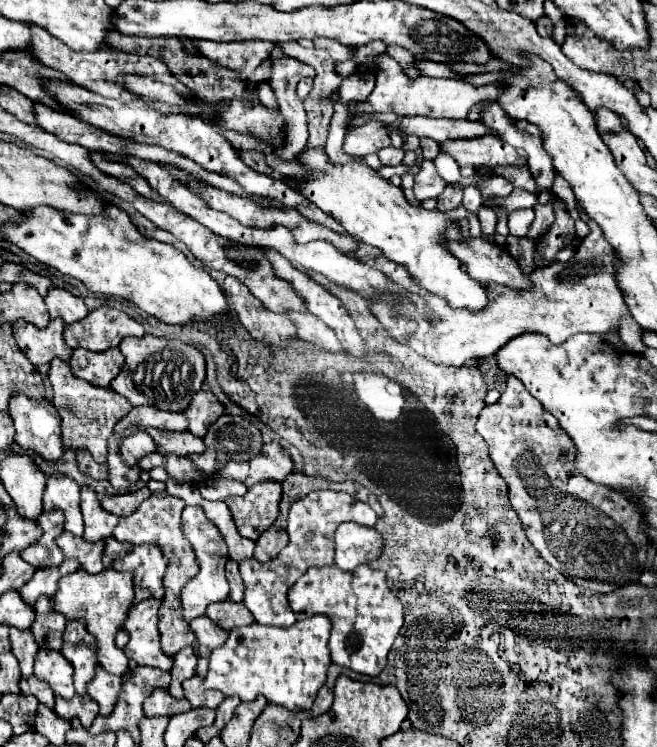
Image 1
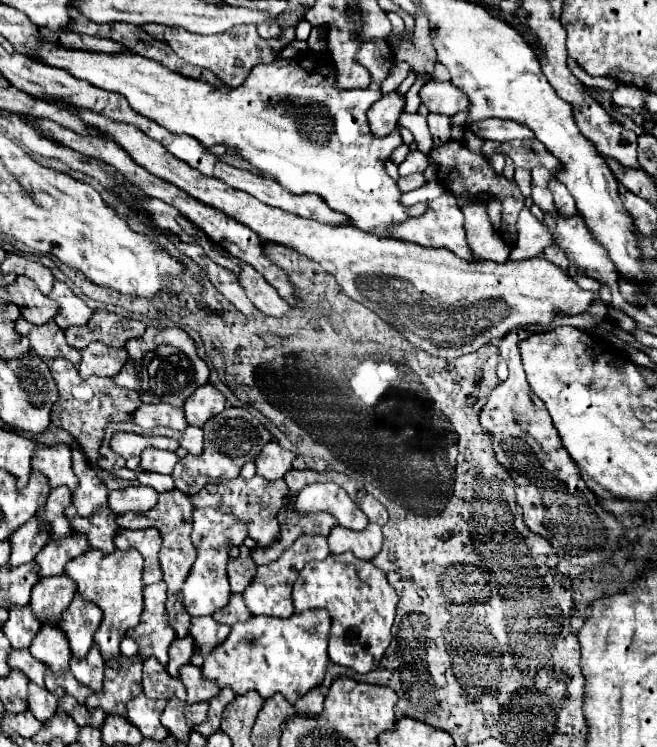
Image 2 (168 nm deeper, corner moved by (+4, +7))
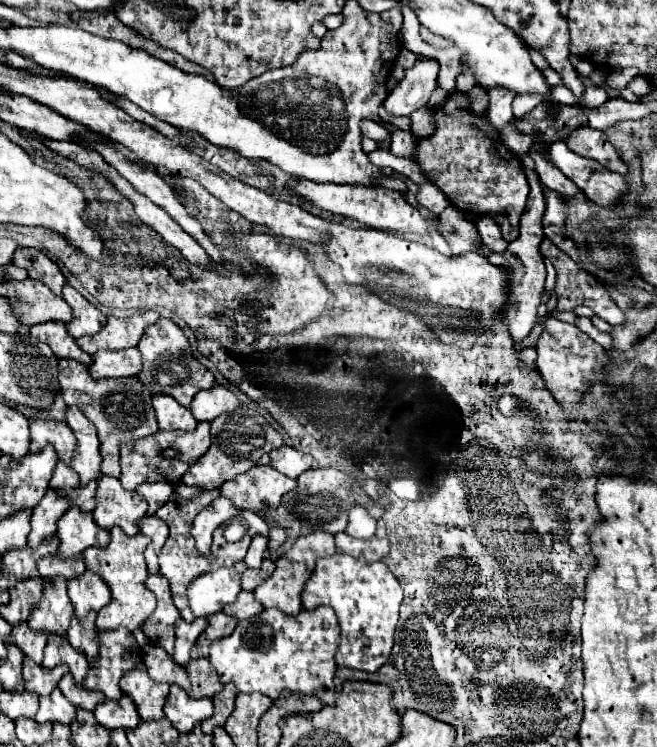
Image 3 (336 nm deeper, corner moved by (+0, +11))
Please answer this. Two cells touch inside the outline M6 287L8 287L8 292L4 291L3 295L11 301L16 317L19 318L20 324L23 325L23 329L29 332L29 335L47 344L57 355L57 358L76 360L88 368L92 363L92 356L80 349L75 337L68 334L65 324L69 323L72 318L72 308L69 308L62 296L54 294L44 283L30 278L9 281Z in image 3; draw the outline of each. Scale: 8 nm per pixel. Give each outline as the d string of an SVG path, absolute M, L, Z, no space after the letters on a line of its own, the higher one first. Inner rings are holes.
M34 279L9 281L6 285L8 292L3 295L11 301L16 317L19 318L23 329L33 327L48 321L69 323L72 318L72 308L52 290Z
M48 321L27 328L27 332L36 340L43 341L57 355L57 358L67 358L88 366L92 363L92 356L85 353L77 345L75 337L71 337L66 325L61 321Z

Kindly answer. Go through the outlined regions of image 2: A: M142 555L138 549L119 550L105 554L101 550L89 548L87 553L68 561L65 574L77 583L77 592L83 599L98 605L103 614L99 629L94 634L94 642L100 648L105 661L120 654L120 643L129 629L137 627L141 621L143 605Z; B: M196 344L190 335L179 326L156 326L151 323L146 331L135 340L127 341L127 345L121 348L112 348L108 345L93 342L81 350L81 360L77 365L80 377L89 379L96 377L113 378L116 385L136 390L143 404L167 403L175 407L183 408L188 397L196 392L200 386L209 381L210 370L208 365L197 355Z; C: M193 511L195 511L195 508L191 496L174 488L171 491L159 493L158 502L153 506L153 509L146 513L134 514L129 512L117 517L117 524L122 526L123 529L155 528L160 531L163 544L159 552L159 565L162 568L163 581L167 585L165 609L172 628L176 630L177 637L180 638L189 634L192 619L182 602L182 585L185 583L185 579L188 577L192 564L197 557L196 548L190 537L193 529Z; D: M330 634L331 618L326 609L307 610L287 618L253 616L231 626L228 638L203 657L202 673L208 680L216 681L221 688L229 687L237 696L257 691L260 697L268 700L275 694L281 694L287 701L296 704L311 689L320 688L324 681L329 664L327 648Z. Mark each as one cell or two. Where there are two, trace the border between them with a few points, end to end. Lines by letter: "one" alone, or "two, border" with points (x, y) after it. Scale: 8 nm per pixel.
A: one
B: two, border (125, 347), (127, 358), (113, 378)
C: one
D: one

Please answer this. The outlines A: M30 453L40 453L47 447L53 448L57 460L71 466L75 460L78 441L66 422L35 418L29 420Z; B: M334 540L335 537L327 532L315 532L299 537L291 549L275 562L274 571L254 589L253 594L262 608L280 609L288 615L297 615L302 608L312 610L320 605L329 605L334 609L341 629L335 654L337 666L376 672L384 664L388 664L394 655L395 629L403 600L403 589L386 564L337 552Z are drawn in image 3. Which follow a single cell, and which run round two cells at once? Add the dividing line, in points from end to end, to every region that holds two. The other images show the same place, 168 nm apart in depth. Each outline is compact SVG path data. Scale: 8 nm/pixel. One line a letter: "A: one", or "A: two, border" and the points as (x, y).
A: one
B: two, border (337, 552), (319, 557), (315, 561), (300, 593), (303, 607)

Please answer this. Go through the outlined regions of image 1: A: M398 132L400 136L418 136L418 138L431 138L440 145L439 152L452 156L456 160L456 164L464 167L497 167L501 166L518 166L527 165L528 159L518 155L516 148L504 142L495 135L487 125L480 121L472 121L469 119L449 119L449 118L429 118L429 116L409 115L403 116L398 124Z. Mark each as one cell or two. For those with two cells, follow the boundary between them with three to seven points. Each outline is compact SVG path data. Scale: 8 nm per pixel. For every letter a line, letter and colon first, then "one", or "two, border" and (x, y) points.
A: two, border (492, 133), (469, 139), (446, 139), (439, 144)

